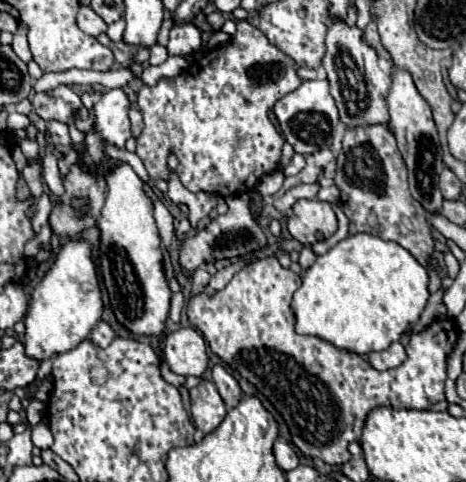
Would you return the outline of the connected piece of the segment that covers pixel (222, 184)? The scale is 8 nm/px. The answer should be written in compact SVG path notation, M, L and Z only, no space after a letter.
M240 21L236 35L226 45L206 53L206 59L202 57L192 67L188 67L188 71L174 79L162 79L154 87L140 87L138 107L144 115L144 131L136 139L136 155L142 159L148 175L158 181L168 179L166 157L170 151L174 151L180 161L176 173L182 185L192 193L206 191L230 197L252 191L262 175L278 169L284 145L282 135L270 119L270 111L282 95L294 91L300 83L302 79L296 75L296 63L270 45L262 31L258 31L248 21Z

